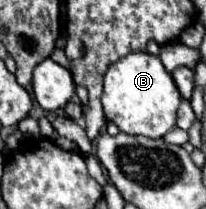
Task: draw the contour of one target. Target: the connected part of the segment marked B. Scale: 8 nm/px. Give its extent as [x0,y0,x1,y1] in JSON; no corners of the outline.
[104,52,182,138]

